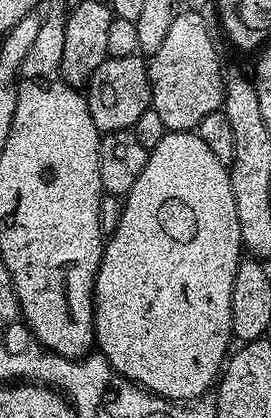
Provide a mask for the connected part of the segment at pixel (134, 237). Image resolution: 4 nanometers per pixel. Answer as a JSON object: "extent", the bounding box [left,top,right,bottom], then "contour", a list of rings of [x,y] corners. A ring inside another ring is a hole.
{"extent":[95,131,243,401],"contour":[[[168,131],[155,147],[147,152],[147,164],[141,169],[141,177],[133,185],[131,192],[123,199],[121,225],[106,240],[101,257],[101,265],[95,278],[95,347],[98,354],[105,356],[109,365],[118,375],[126,377],[130,383],[136,383],[144,391],[160,395],[172,401],[199,401],[216,386],[225,366],[229,348],[233,343],[231,334],[231,298],[233,297],[233,277],[241,262],[243,242],[241,229],[237,221],[237,201],[233,201],[233,185],[228,164],[217,161],[213,152],[201,141],[195,131]]]}

